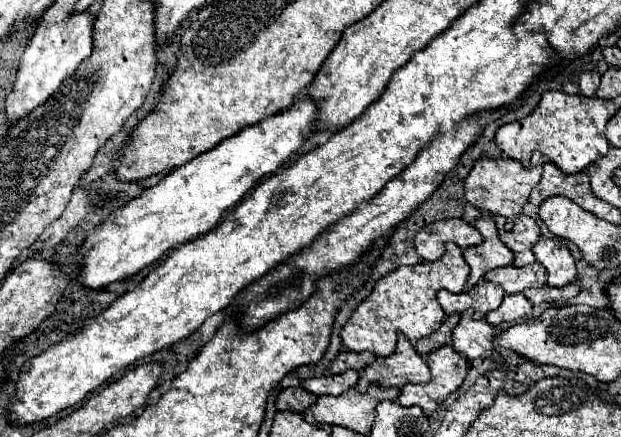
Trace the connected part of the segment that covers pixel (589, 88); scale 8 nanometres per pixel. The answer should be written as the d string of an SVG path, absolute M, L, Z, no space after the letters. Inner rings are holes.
M583 72L579 76L579 88L585 96L595 96L595 90L599 86L599 74L597 72Z

